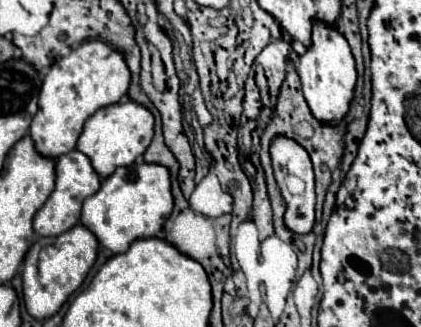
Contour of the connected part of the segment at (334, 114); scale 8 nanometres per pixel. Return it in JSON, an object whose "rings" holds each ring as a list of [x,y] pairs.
{"rings":[[[321,20],[313,22],[311,46],[307,46],[305,54],[299,56],[297,72],[301,78],[305,100],[313,116],[325,124],[339,122],[349,110],[349,102],[353,98],[355,80],[357,80],[355,60],[353,60],[353,54],[351,54],[351,48],[345,36],[331,24],[325,24]]]}

